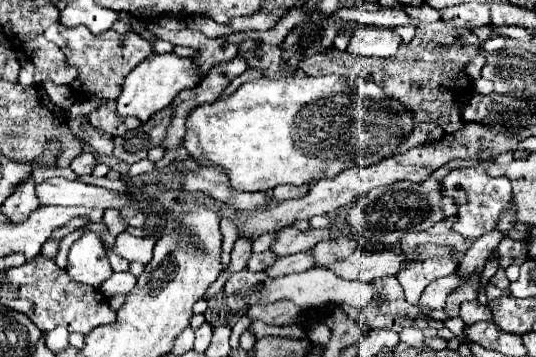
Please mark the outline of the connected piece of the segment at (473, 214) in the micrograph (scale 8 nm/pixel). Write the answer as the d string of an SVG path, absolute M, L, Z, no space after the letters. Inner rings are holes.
M463 162L461 168L451 170L443 178L443 186L445 186L445 194L453 196L457 202L457 222L453 228L467 238L479 238L479 236L495 230L501 210L509 206L509 200L513 196L511 184L507 178L487 176L485 162Z

